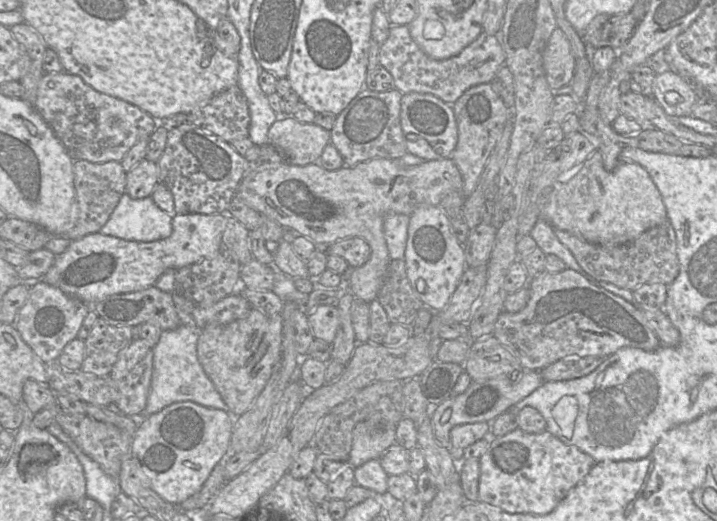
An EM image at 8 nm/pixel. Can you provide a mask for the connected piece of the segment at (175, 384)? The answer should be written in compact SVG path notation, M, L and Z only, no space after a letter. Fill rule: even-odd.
M181 323L177 328L172 329L172 330L164 330L161 333L160 339L157 342L157 344L155 345L155 347L153 348L153 372L152 372L152 380L151 380L151 387L150 387L150 392L147 398L147 403L146 403L146 407L143 410L143 412L140 415L140 418L147 418L148 416L150 416L151 414L154 414L156 412L159 412L160 410L162 410L163 408L176 403L176 402L182 402L182 401L192 401L195 402L197 404L200 404L202 406L205 407L209 407L209 408L216 408L216 409L221 409L225 412L228 413L230 419L233 421L235 419L235 416L240 416L240 415L236 415L234 414L229 408L228 406L225 404L225 402L223 401L221 395L219 394L219 392L216 390L213 382L210 380L210 378L206 375L206 373L204 372L198 357L197 357L197 342L201 333L200 328L198 328L195 324L183 324Z

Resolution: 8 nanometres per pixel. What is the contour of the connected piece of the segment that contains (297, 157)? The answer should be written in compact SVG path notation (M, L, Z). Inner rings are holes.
M282 114L268 131L268 143L279 149L286 161L305 166L317 163L331 133L314 123L303 123L290 114Z

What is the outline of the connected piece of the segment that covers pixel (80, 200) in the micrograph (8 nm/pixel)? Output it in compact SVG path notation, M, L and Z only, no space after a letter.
M76 160L74 172L74 202L78 207L78 220L71 229L63 231L57 237L76 240L89 234L97 233L108 221L125 192L126 172L118 161L92 163L86 160Z

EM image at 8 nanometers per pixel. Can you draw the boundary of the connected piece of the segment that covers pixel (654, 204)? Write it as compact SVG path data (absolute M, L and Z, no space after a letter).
M597 149L579 167L562 173L551 187L545 220L583 241L605 247L619 246L668 220L662 196L644 167L620 162L614 170L604 168Z

